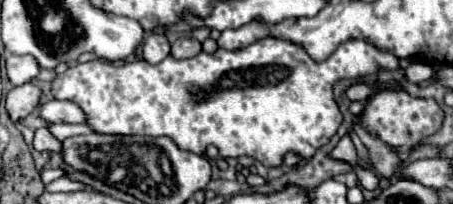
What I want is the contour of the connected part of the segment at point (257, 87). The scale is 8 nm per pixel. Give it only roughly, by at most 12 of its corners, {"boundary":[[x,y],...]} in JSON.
{"boundary":[[261,38],[189,60],[57,74],[99,134],[309,160],[341,78],[399,58],[351,40],[323,62]]}

